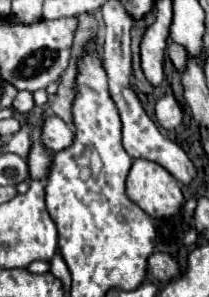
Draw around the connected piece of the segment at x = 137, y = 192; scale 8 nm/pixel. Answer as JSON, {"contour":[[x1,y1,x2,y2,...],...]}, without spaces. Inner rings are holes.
{"contour":[[134,160,126,194,152,218,170,218,182,210,184,194,170,172,148,160]]}

